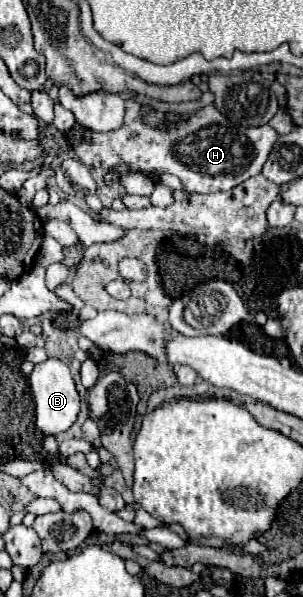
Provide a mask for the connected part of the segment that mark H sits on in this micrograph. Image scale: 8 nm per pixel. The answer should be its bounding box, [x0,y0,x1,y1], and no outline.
[74,100,278,194]

